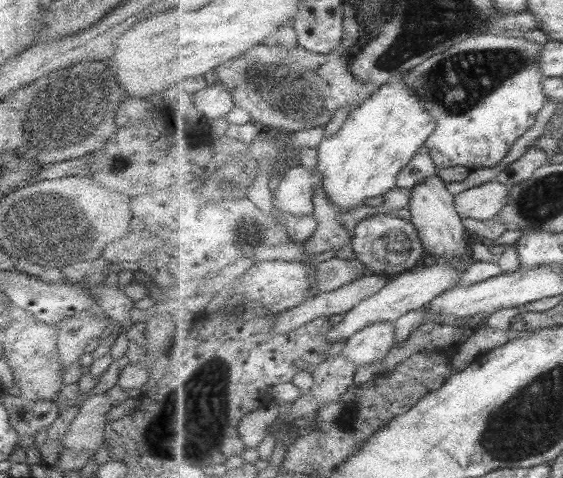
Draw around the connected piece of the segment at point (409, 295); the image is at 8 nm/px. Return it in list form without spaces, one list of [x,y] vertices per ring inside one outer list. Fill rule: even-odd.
[[[471,259],[468,262],[462,263],[442,263],[434,264],[432,266],[422,266],[392,277],[392,282],[380,291],[380,293],[366,299],[356,306],[352,311],[345,314],[344,319],[338,322],[330,332],[328,332],[328,339],[338,343],[338,341],[349,340],[353,335],[356,335],[362,329],[366,329],[368,325],[378,322],[396,322],[400,317],[408,315],[410,311],[416,311],[416,309],[422,309],[424,305],[432,303],[440,295],[456,288],[460,285],[464,272],[470,270],[472,264],[476,264]]]

